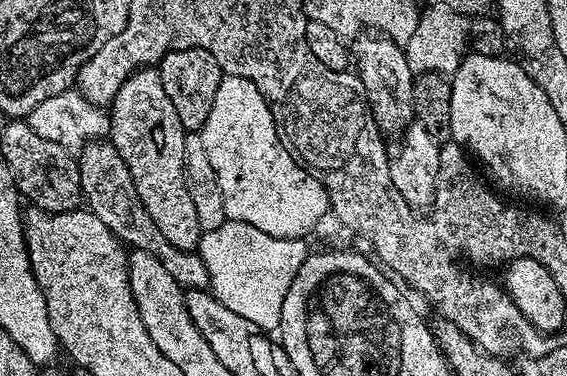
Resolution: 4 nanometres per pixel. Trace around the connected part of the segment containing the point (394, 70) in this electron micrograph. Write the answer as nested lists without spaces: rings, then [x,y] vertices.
[[[377,31],[359,33],[353,44],[355,44],[352,45],[353,52],[355,54],[358,52],[356,76],[360,79],[379,133],[383,135],[405,133],[406,126],[414,121],[412,87],[416,76],[408,67],[405,48]]]

